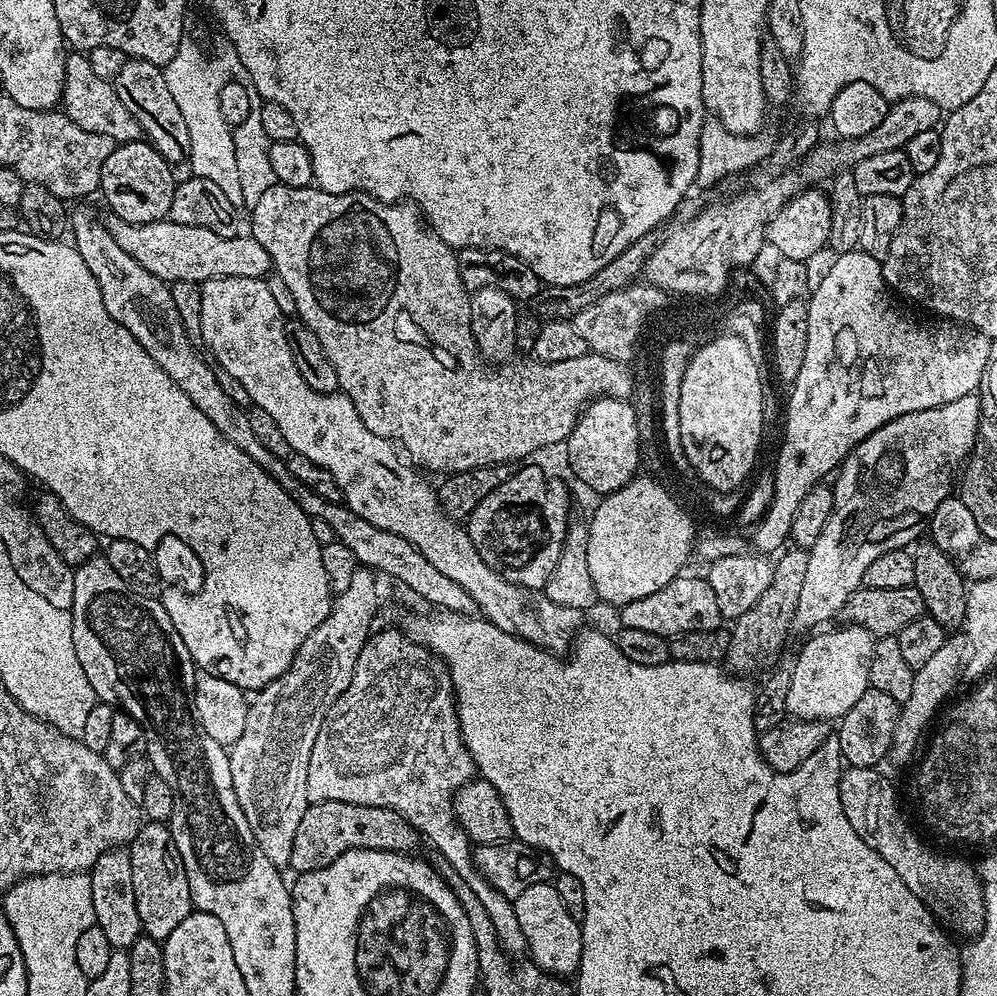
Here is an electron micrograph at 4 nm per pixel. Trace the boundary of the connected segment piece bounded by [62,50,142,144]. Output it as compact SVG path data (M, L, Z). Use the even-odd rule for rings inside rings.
M72 50L64 58L64 94L62 97L62 111L65 116L70 118L82 130L90 130L90 134L106 134L106 138L115 140L117 144L129 144L141 139L142 131L134 115L122 104L112 80L100 78L94 74L93 67L90 66L87 55L80 50Z

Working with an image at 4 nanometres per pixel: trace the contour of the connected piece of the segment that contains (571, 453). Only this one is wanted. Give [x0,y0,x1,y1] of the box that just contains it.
[566,396,641,494]

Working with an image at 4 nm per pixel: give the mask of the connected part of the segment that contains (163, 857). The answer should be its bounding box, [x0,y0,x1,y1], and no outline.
[127,820,193,942]

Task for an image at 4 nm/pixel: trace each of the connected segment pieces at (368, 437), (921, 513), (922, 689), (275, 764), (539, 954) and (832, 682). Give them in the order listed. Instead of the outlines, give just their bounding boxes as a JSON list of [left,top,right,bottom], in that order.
[[200,276,585,654],[795,394,980,630],[891,634,967,760],[230,567,380,866],[514,883,584,977],[786,623,874,722]]

